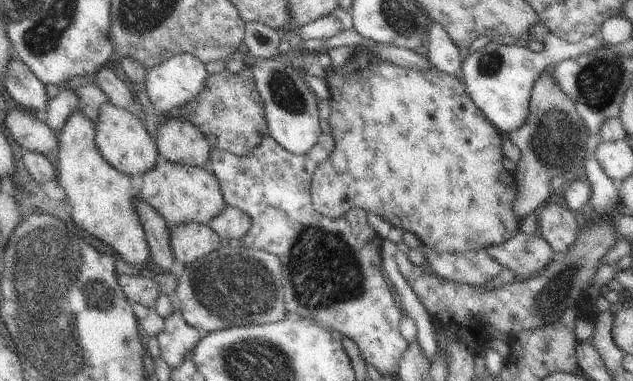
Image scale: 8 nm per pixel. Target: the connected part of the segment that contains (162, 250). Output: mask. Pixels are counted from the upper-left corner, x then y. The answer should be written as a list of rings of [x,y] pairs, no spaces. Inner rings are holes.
[[[139,194],[132,200],[138,213],[138,220],[144,228],[147,243],[151,253],[150,260],[163,271],[170,271],[174,264],[174,254],[170,248],[170,231],[166,220],[160,216]]]

